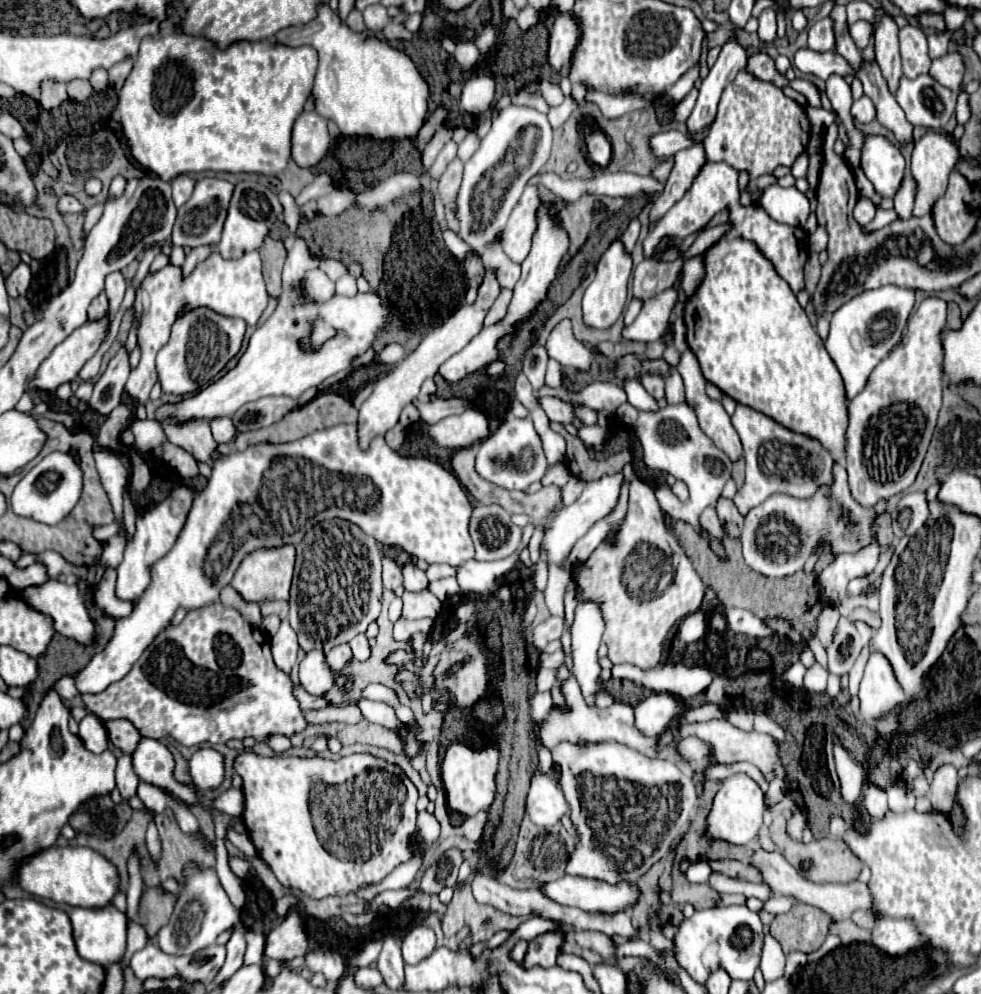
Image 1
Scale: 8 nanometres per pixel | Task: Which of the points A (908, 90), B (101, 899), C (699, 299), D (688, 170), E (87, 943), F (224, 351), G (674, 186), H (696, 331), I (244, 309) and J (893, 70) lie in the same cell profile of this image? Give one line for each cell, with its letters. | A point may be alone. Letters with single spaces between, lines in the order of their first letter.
A
B
C H
D G
E
F
I
J

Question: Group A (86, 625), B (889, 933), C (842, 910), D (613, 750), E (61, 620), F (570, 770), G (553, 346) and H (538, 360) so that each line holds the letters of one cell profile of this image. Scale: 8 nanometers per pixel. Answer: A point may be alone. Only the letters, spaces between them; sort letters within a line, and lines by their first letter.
A E
B
C
D F
G
H

